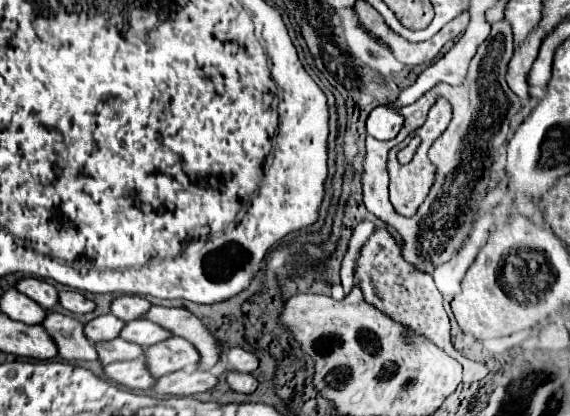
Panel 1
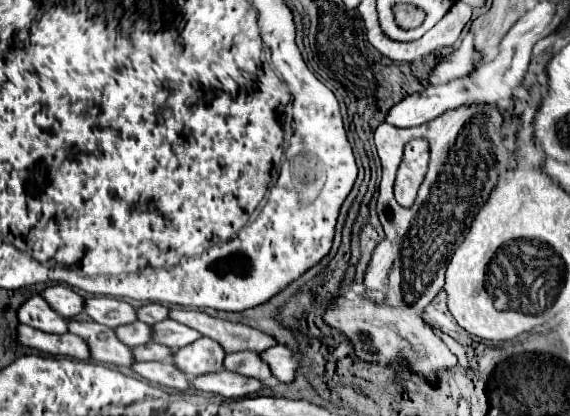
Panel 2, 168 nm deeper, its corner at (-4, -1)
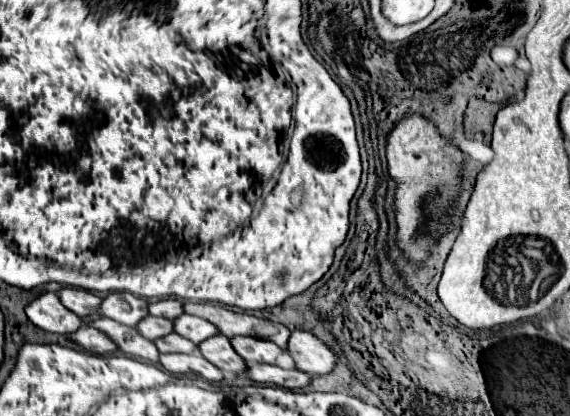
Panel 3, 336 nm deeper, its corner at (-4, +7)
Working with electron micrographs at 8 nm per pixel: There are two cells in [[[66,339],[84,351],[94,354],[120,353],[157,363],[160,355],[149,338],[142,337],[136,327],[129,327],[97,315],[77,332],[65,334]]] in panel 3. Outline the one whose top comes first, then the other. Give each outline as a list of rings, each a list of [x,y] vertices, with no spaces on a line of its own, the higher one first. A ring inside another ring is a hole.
[[[97,315],[93,321],[89,321],[86,325],[105,333],[117,347],[117,353],[139,357],[149,363],[157,363],[157,359],[160,359],[153,341],[142,337],[136,327],[122,325],[100,315]]]
[[[86,324],[77,329],[77,332],[65,334],[65,337],[89,353],[117,353],[117,347],[105,333]]]

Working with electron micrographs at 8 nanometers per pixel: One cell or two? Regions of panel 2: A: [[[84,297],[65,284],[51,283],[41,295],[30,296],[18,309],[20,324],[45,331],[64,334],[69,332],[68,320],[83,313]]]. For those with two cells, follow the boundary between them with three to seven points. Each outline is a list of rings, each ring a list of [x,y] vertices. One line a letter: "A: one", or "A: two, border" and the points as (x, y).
A: two, border (41, 295), (51, 307), (67, 320)

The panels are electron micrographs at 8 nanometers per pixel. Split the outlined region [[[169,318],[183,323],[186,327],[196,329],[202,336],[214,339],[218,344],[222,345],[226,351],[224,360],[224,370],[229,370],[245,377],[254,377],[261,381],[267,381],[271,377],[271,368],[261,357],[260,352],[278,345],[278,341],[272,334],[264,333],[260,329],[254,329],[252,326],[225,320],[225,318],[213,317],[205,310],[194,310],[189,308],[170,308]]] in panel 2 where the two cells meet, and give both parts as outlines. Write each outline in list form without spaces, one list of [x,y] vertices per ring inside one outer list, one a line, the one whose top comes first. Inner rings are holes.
[[[170,308],[169,318],[183,323],[186,327],[196,329],[204,337],[214,339],[222,345],[226,354],[242,350],[265,352],[278,345],[277,339],[272,337],[272,334],[243,323],[213,317],[205,310]]]
[[[252,350],[226,354],[224,370],[245,375],[245,377],[254,377],[261,381],[267,381],[272,373],[271,368],[261,357],[260,352]]]

